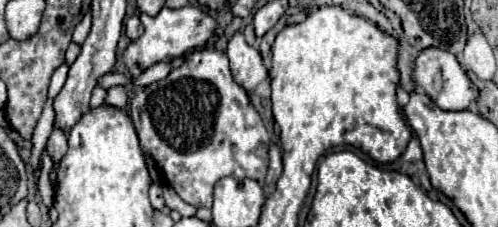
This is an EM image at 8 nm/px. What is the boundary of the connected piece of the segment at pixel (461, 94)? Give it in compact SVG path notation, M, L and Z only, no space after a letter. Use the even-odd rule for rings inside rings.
M434 47L422 51L416 59L414 79L416 79L415 91L423 91L444 111L464 111L470 107L470 103L478 99L478 89L468 79L466 71L460 67L456 57L448 51L436 51Z

